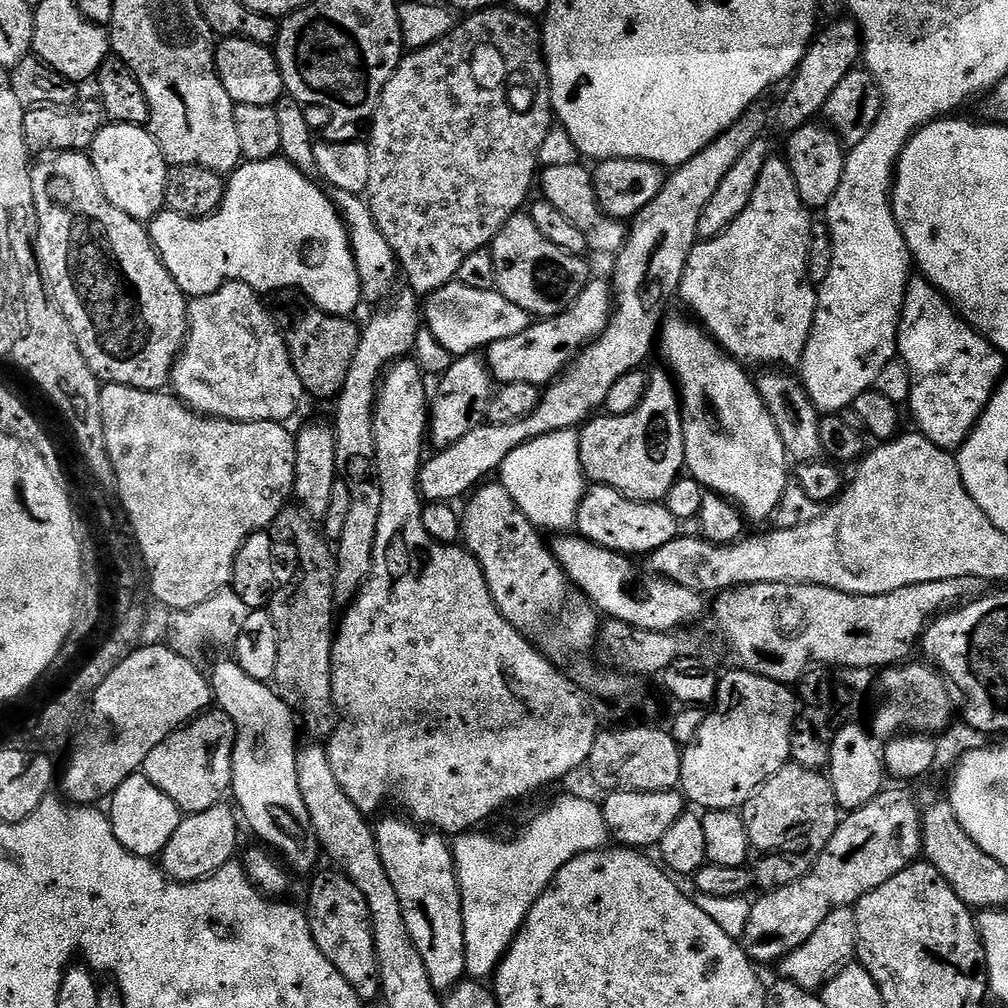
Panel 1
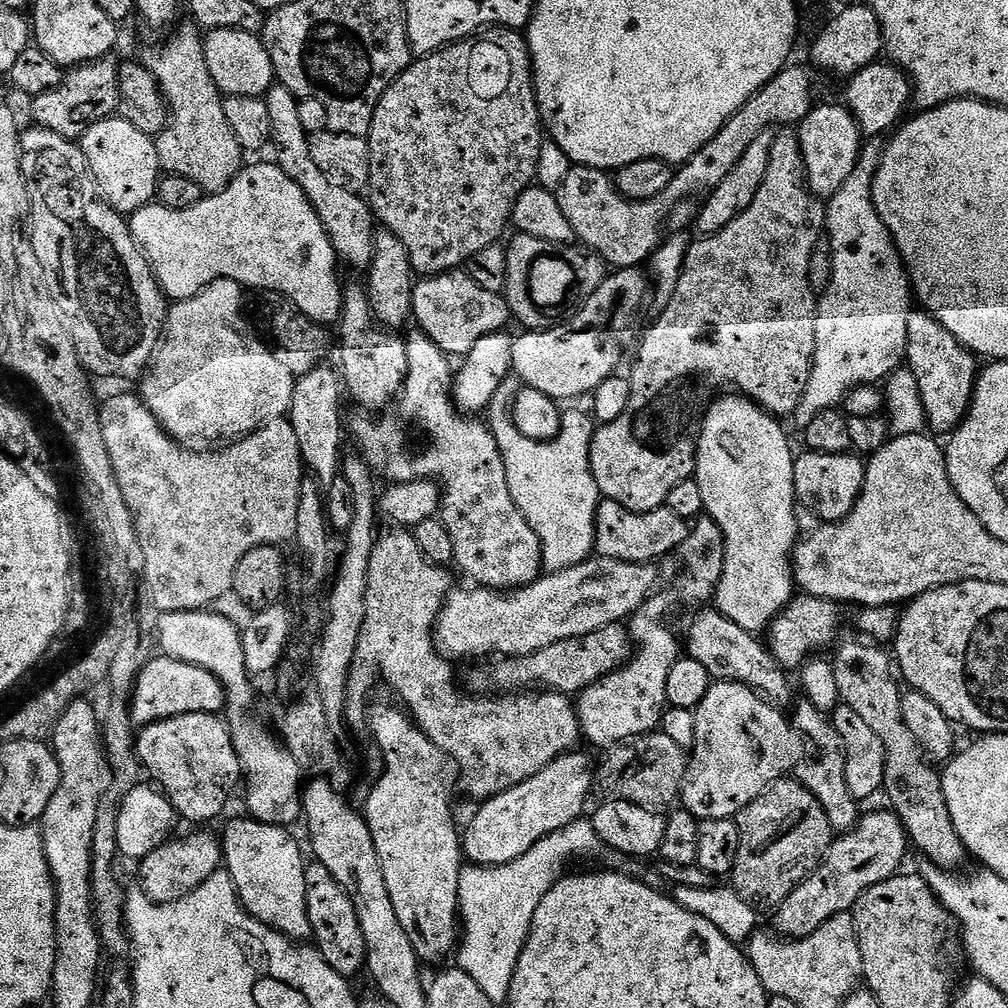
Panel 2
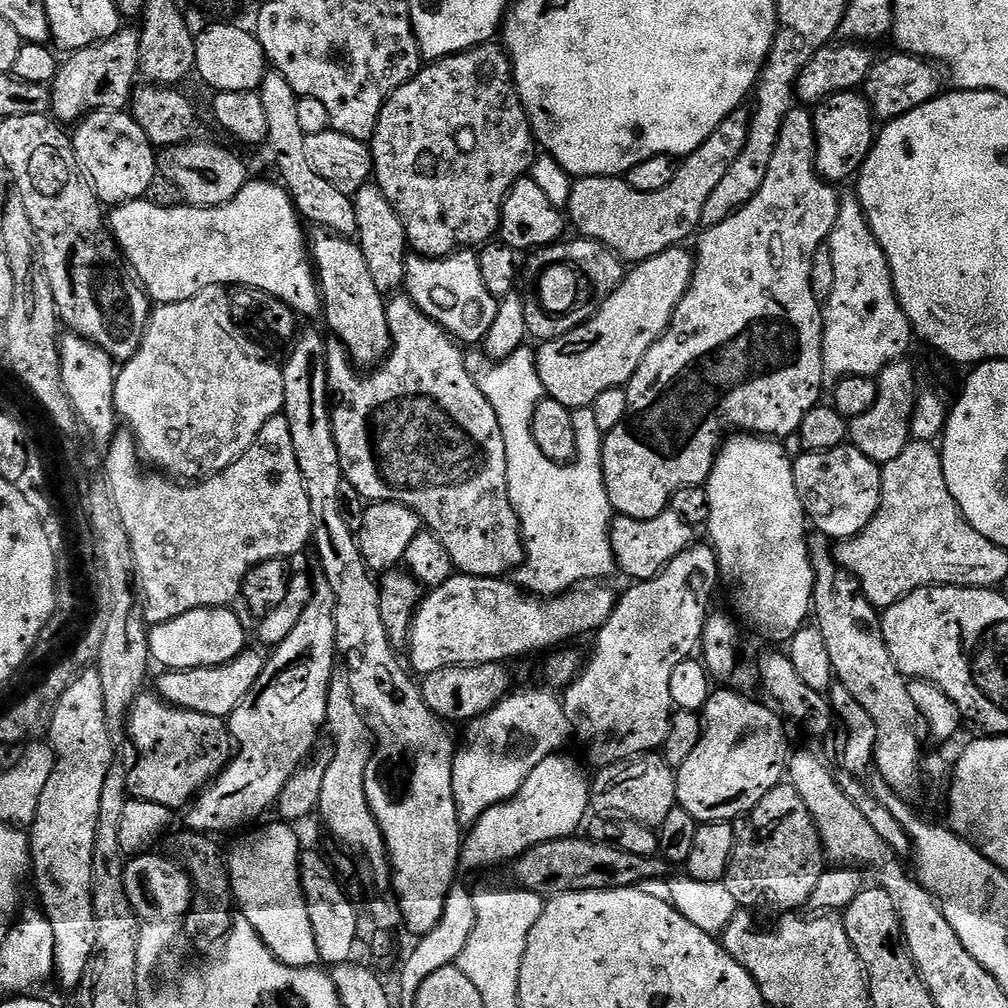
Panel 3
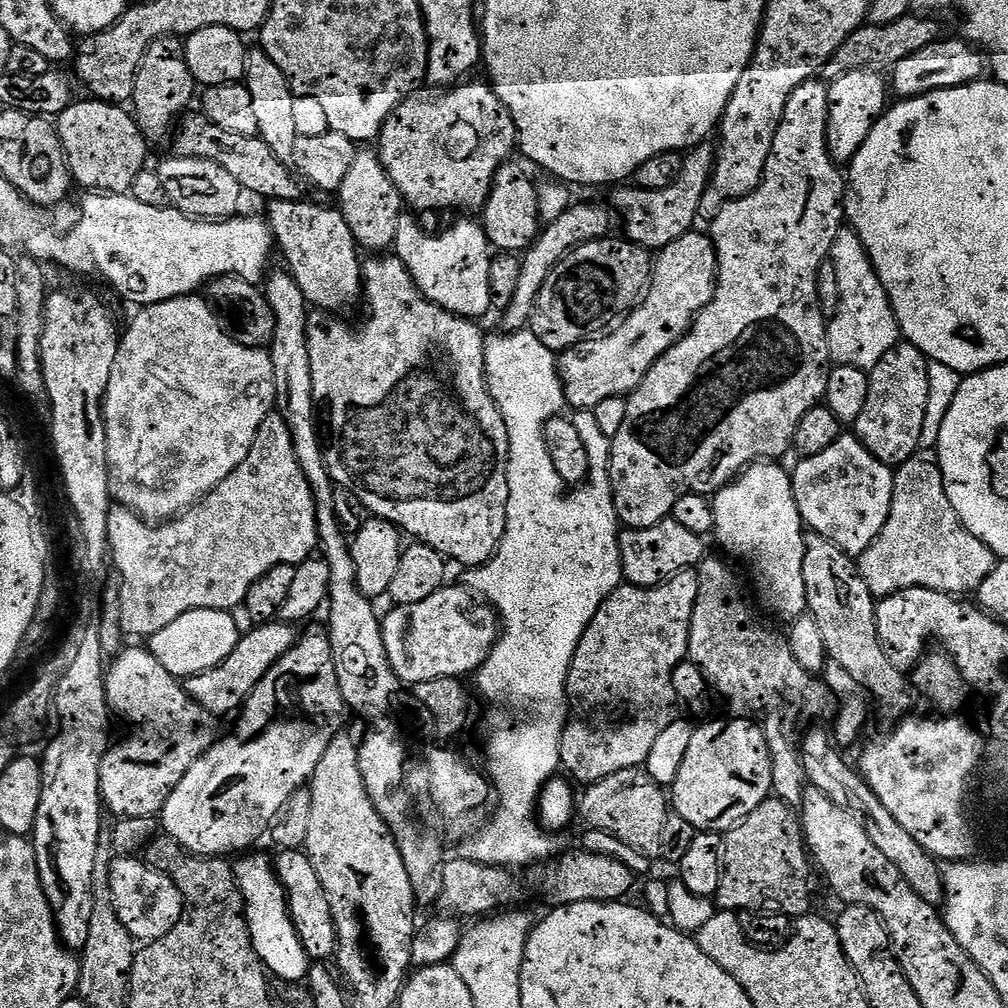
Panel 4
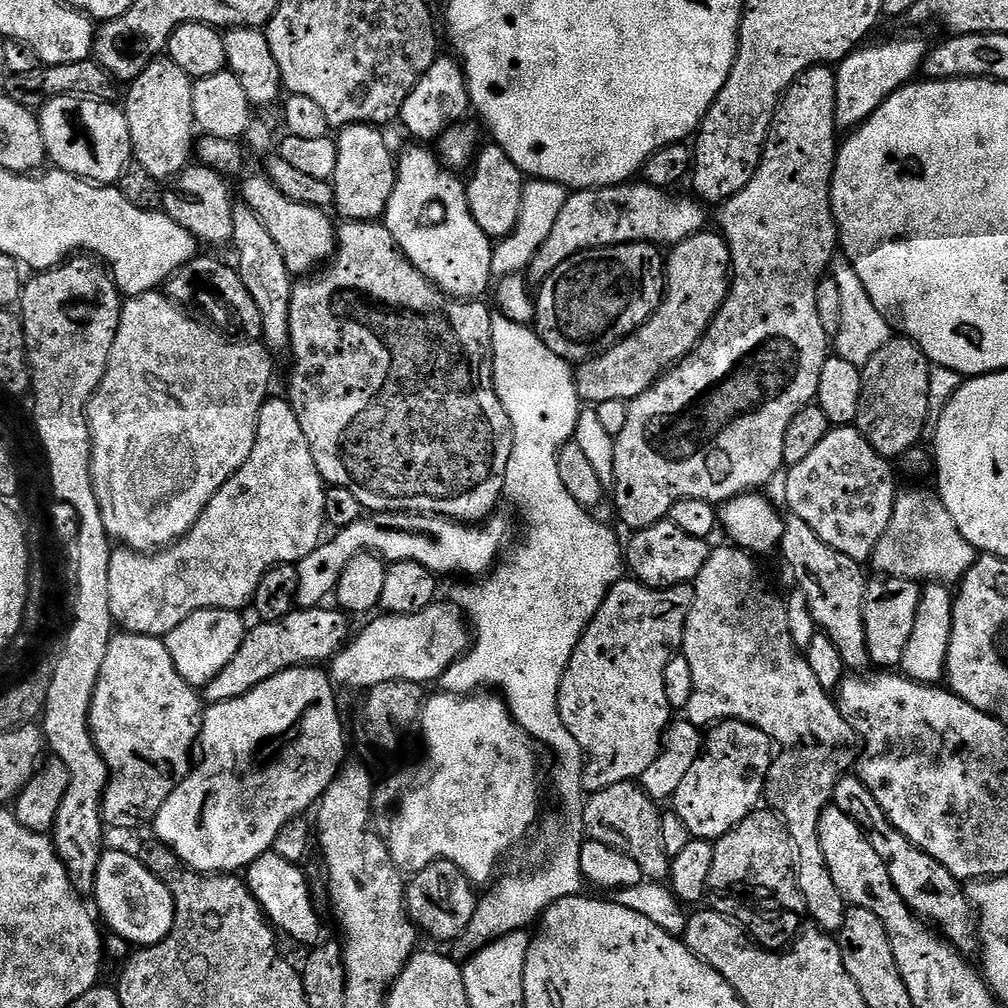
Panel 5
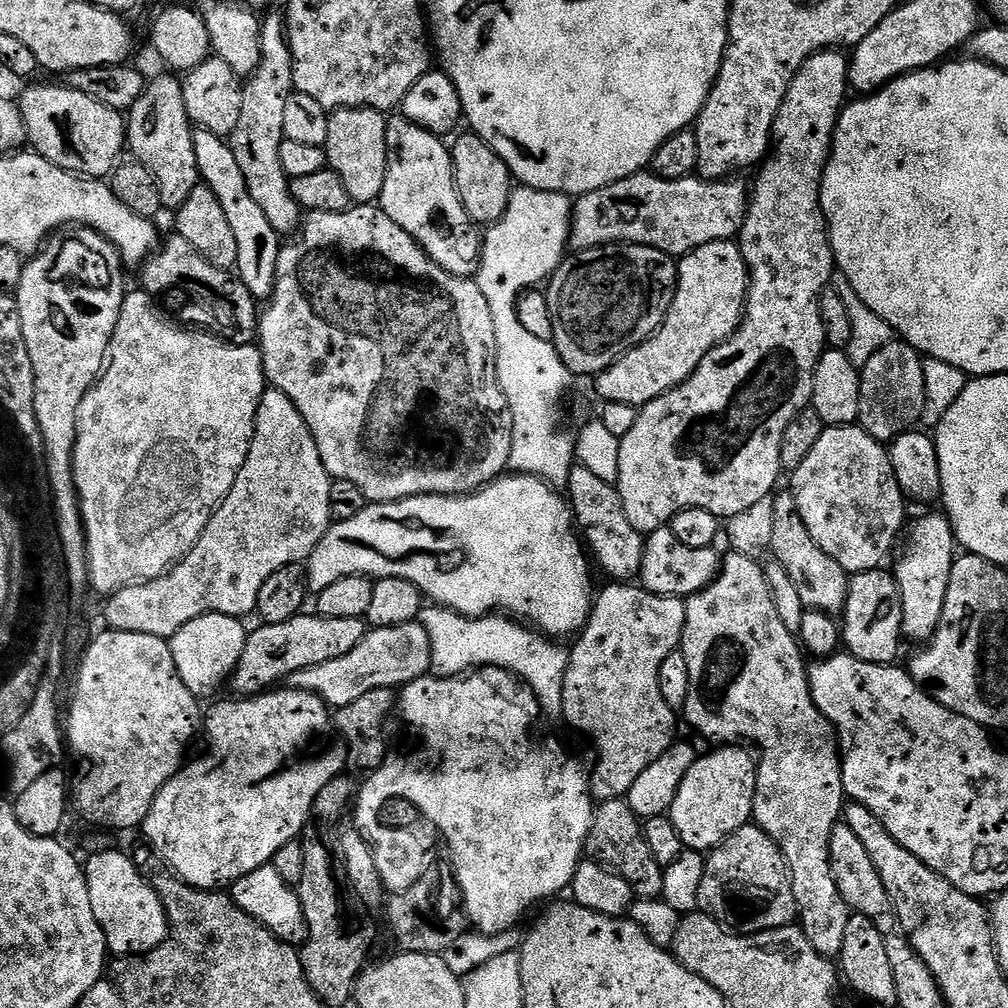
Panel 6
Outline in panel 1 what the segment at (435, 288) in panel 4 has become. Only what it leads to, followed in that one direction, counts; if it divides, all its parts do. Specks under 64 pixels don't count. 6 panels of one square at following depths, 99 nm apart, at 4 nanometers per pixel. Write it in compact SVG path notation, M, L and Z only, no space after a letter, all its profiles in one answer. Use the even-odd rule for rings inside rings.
M459 282L442 286L427 297L422 316L427 331L429 328L433 338L446 351L452 352L453 357L480 352L502 338L514 338L514 334L522 334L522 330L526 330L530 323L528 312L514 306L514 302L510 302L502 293L474 290Z

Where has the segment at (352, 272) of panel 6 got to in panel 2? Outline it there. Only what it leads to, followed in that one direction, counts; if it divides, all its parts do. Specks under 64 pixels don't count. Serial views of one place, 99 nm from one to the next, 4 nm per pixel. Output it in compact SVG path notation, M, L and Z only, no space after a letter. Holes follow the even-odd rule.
M413 330L407 333L406 343L408 346L408 377L404 383L404 389L400 391L400 395L396 397L394 403L383 409L379 413L380 416L375 420L375 415L360 414L356 421L352 424L352 436L356 439L359 451L364 457L364 461L372 467L373 473L382 475L392 484L405 484L406 482L414 482L415 480L435 480L443 485L442 503L438 513L439 519L443 520L446 530L450 530L450 538L454 542L454 564L460 567L466 575L472 579L473 585L481 588L495 588L497 590L511 590L513 588L525 588L528 584L533 584L535 580L539 580L545 571L544 559L542 558L542 546L538 534L534 534L534 530L530 526L530 522L526 522L526 518L522 514L522 510L518 510L518 506L514 502L514 498L510 494L510 486L506 482L506 466L502 462L502 454L498 442L494 438L491 427L483 419L473 418L471 415L462 414L456 409L456 403L452 401L452 382L454 379L453 365L448 365L449 357L441 350L436 343L426 335L425 332Z

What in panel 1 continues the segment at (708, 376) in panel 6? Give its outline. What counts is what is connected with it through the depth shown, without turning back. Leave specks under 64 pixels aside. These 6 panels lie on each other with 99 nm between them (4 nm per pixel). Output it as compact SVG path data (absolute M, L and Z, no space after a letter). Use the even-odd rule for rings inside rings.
M769 155L766 166L762 166L762 178L758 178L758 186L754 186L754 194L750 198L750 206L738 214L738 218L722 234L718 234L713 240L700 240L694 246L690 258L686 262L684 277L680 283L678 293L679 303L684 303L689 308L687 311L707 331L716 339L716 343L732 357L733 360L739 360L745 366L751 364L768 364L764 366L788 366L784 364L799 365L800 360L804 357L806 342L812 333L812 323L816 317L816 293L811 280L808 279L808 256L812 253L812 234L814 223L812 224L813 213L802 202L800 191L796 185L794 174L790 170L787 159L783 155ZM667 371L648 376L648 391L630 414L596 414L579 429L578 454L585 481L610 486L638 502L655 504L680 479L684 466L684 409L677 385Z

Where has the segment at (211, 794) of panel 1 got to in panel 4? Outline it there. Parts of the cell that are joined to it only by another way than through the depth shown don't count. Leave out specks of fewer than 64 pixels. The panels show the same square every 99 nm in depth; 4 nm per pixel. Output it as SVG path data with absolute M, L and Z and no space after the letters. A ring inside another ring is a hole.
M125 647L120 655L107 665L104 678L104 694L108 700L108 710L124 724L140 728L133 736L128 736L110 752L110 763L100 774L100 795L105 809L113 812L116 818L159 817L170 794L186 778L190 766L201 760L217 739L218 731L212 723L214 717L185 690L183 683L172 676L165 666L156 659L147 647Z

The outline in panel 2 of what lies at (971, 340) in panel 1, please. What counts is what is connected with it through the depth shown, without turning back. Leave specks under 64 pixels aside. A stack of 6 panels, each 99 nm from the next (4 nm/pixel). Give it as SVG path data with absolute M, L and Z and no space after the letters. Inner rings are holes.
M916 310L908 323L906 364L914 370L914 378L918 378L918 390L922 390L922 404L926 406L928 428L933 433L955 432L972 404L978 375L977 357L968 348L961 346L958 338L954 338L954 334L946 330L946 326L939 324L927 312Z

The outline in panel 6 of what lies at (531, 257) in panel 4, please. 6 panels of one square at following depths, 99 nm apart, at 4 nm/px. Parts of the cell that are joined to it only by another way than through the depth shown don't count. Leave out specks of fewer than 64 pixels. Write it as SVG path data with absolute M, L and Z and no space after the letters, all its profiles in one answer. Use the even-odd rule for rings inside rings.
M648 170L637 172L635 176L622 178L622 182L614 182L602 190L575 197L568 248L573 253L578 253L591 248L603 248L605 244L641 244L662 250L667 256L679 258L698 246L706 246L715 240L736 240L748 213L750 195L749 185L744 185L742 181L740 178L701 180L695 175L681 180L663 180Z

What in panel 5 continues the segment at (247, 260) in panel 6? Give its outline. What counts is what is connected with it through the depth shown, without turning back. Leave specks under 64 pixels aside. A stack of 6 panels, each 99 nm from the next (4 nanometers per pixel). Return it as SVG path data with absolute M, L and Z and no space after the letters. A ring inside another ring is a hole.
M243 202L237 203L232 213L234 234L231 243L236 244L236 252L240 255L238 271L242 282L246 282L246 290L250 290L250 298L254 298L258 306L258 314L262 314L263 343L273 353L282 351L285 353L290 346L290 298L294 277L282 258L282 250L278 250L274 238L270 238L270 230L262 226L258 214L254 214L254 210Z

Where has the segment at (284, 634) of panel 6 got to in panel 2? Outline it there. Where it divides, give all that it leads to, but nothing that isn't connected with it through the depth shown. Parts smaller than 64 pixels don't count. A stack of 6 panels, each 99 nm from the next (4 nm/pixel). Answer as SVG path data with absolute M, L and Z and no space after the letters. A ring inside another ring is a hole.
M163 654L153 655L148 665L141 670L130 697L132 723L136 726L169 720L187 712L220 714L225 708L224 688L214 674L207 672L202 666Z

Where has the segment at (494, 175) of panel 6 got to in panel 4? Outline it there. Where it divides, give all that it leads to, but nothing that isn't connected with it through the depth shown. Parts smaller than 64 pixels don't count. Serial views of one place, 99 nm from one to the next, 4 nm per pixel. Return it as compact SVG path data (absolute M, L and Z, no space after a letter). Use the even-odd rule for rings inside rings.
M509 162L500 167L482 209L484 233L489 245L497 253L522 254L536 241L536 237L542 231L540 207L537 202L537 185L535 183L532 185L527 172L529 169L523 163L520 163L521 165L516 163Z

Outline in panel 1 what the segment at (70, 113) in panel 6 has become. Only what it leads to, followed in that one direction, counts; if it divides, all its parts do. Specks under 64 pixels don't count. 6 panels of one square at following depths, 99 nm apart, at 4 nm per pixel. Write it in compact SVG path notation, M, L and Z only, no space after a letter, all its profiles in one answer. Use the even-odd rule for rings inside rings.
M105 123L104 129L94 138L90 155L106 198L118 206L122 214L130 214L130 218L141 222L150 222L158 213L165 211L170 165L147 127Z

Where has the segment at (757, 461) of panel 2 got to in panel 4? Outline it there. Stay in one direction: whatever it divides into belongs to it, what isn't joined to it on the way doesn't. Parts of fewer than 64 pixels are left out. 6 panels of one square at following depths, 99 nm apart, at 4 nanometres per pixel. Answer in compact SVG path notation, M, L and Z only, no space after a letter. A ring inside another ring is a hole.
M776 462L749 464L731 483L715 493L714 537L732 556L737 556L756 575L756 592L760 600L780 620L793 622L808 612L806 582L802 578L804 561L804 538L806 525L800 518L798 502L794 498L792 477L783 472Z

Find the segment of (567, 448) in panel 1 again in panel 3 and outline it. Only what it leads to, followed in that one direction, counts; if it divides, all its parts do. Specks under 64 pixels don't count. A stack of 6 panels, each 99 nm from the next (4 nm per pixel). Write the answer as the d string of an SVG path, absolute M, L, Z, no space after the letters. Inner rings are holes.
M525 346L514 350L510 358L492 362L478 372L478 383L482 394L492 401L494 414L498 414L498 426L502 426L502 438L506 442L506 482L510 502L520 519L520 532L524 535L524 562L514 573L515 583L525 592L547 598L561 596L577 586L589 582L600 582L603 576L617 571L616 559L608 541L608 529L612 526L614 513L612 503L606 494L606 482L602 474L603 439L596 441L585 439L581 443L576 459L571 464L550 462L542 450L538 450L538 442L534 442L532 419L536 409L536 401L545 399L544 387L536 373L536 354L531 347Z

